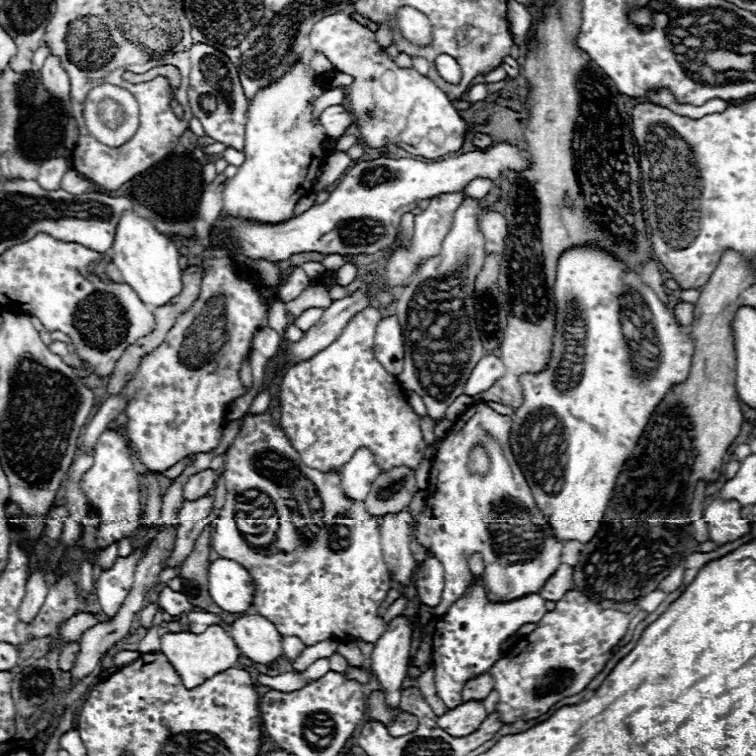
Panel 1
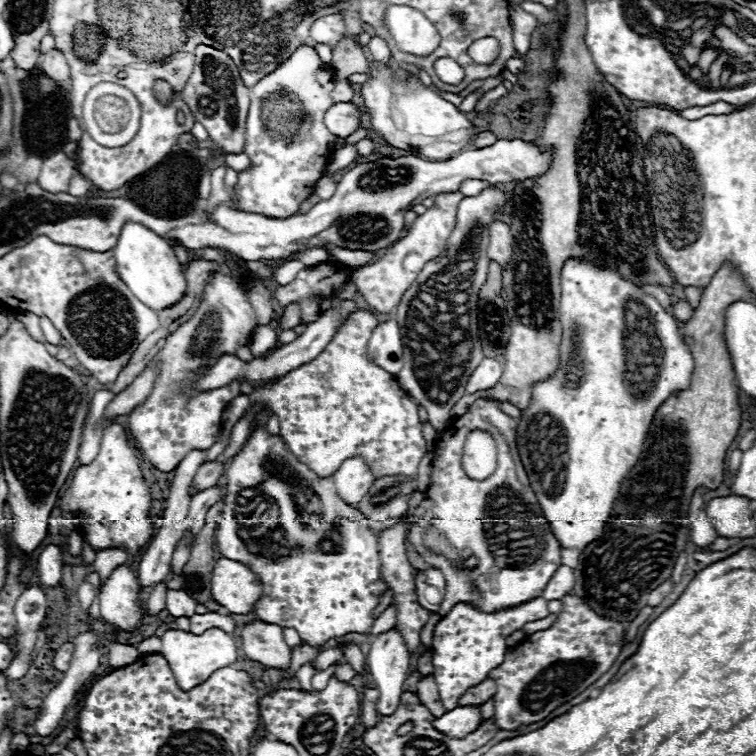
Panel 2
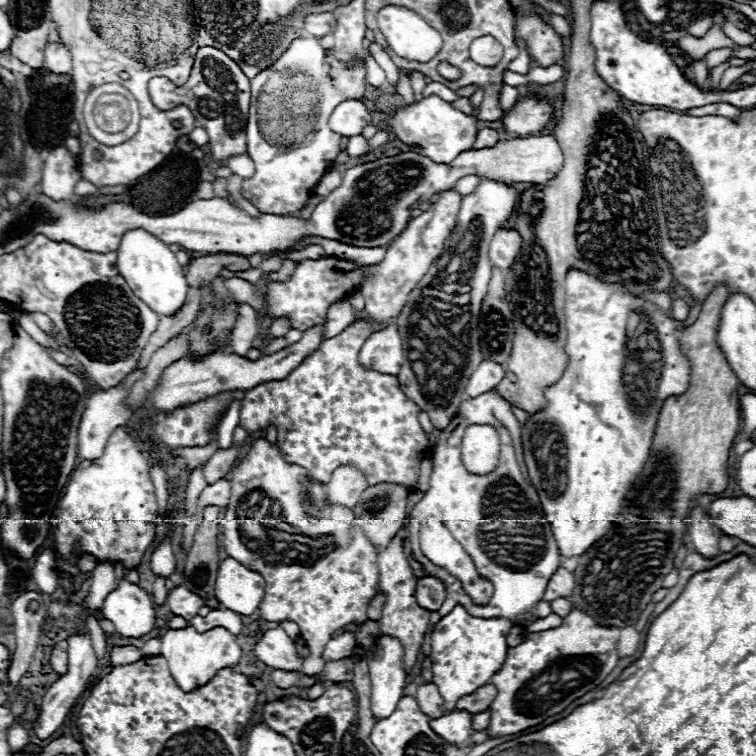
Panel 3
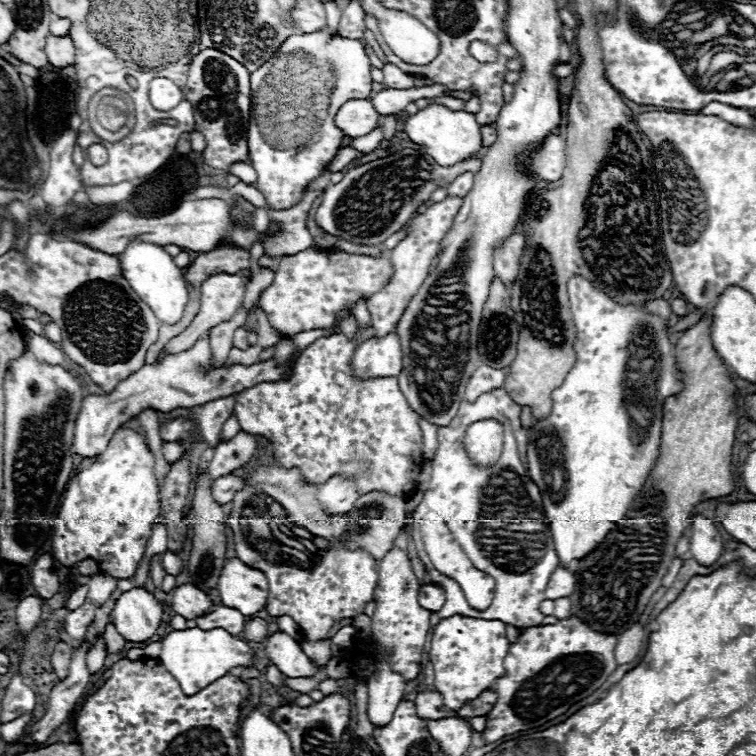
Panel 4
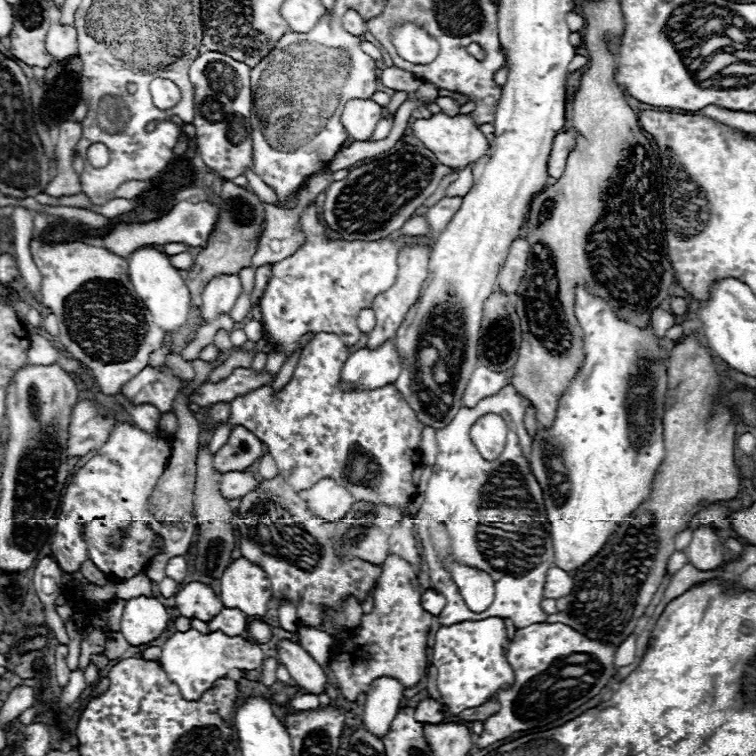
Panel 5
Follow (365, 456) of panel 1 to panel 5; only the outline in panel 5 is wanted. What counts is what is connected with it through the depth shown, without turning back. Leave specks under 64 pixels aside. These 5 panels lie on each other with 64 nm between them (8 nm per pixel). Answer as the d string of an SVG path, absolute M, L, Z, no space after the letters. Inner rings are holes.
M330 478L318 480L312 488L304 490L302 494L308 502L310 512L326 524L340 522L354 504L354 498L350 498L350 492L344 486L338 486Z

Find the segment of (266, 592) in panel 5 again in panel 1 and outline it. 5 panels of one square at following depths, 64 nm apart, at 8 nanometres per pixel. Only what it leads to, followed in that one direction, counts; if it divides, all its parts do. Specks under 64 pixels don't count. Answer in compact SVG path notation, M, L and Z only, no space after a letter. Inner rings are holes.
M218 558L210 564L208 592L222 610L230 614L242 614L250 610L254 590L254 578L238 562Z

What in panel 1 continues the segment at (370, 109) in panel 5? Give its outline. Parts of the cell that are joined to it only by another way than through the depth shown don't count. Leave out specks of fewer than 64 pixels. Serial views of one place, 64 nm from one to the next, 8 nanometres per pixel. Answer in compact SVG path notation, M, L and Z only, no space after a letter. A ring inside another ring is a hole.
M336 104L320 114L320 122L330 138L340 138L352 124L352 112L346 106Z

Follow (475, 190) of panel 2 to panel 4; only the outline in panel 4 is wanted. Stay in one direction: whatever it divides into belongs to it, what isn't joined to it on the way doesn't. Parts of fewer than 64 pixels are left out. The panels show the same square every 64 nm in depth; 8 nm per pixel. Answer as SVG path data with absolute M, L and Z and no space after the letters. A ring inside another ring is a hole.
M464 172L464 174L460 174L460 176L448 186L448 194L450 194L450 196L466 196L466 194L470 192L472 184L474 184L474 174L472 174L472 172Z

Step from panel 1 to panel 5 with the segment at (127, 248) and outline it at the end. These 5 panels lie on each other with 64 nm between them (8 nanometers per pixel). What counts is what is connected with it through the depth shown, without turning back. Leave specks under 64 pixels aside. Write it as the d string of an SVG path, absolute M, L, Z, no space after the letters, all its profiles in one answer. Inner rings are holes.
M144 246L130 254L128 266L130 266L130 280L134 282L134 290L142 298L144 306L150 310L154 324L166 332L178 332L180 328L188 326L190 292L178 272L178 268L174 268L170 264L170 258L152 246Z

